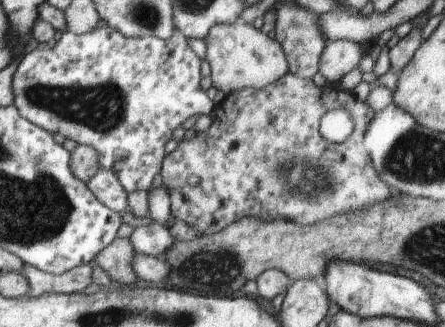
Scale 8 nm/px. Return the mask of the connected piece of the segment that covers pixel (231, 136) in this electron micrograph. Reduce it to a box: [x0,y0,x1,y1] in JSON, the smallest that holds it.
[162,72,400,235]

